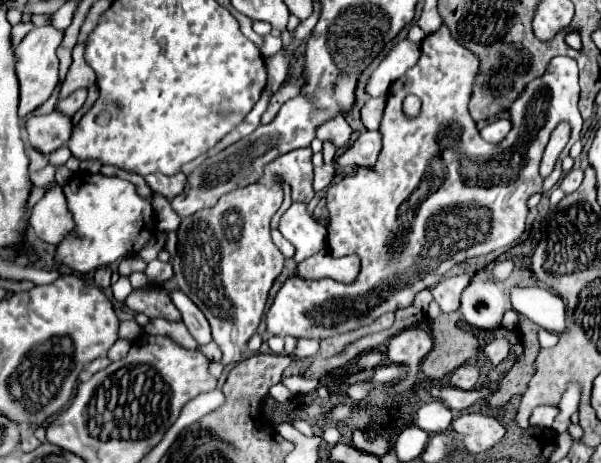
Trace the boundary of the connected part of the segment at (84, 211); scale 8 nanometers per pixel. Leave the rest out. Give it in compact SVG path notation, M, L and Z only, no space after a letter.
M76 172L62 190L68 200L68 210L72 212L74 230L58 244L56 266L68 266L80 274L88 274L114 264L118 258L136 256L156 232L152 206L140 198L136 188L126 180Z

